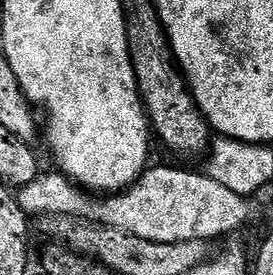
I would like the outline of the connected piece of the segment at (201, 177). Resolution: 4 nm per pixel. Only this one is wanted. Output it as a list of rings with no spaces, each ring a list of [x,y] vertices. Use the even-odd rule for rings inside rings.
[[[153,165],[132,187],[104,197],[86,191],[68,175],[42,173],[31,185],[20,188],[16,196],[19,205],[30,217],[66,215],[90,219],[92,223],[135,233],[135,237],[143,237],[146,241],[216,241],[220,235],[237,230],[252,217],[253,207],[249,204],[252,202],[246,196],[231,193],[227,185],[219,185],[219,181],[197,171]]]

